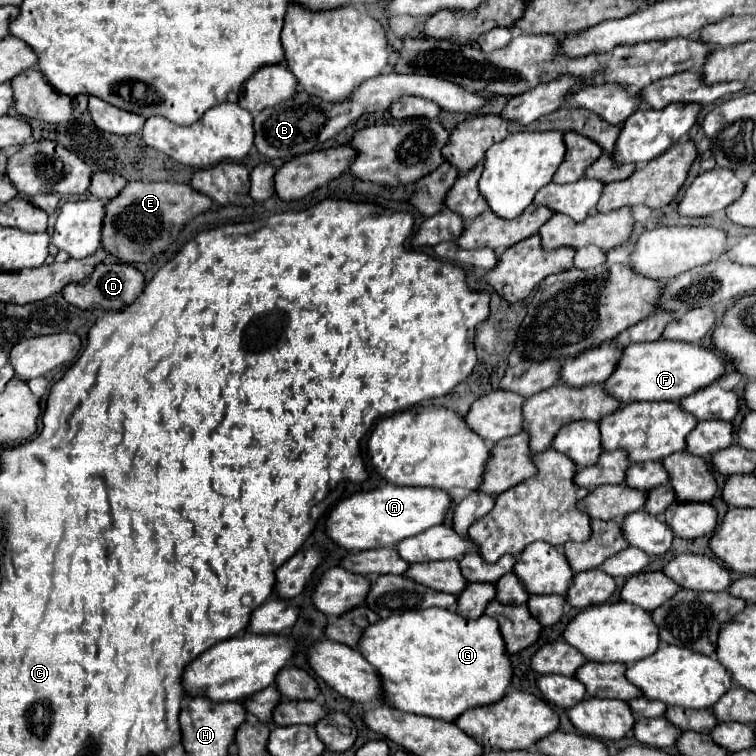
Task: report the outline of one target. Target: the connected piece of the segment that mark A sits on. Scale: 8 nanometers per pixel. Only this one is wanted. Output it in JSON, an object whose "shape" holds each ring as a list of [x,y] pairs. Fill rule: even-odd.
{"shape":[[[384,485],[374,491],[358,491],[342,499],[326,521],[332,541],[348,551],[366,551],[376,547],[396,547],[402,539],[414,537],[434,525],[440,525],[452,507],[452,495],[434,487],[398,487]]]}

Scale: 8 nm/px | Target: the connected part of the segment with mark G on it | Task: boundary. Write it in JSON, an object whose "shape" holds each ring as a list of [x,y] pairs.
{"shape":[[[442,607],[380,619],[364,631],[358,649],[378,669],[390,707],[448,723],[472,707],[498,703],[514,675],[504,637],[494,617],[464,619]]]}

